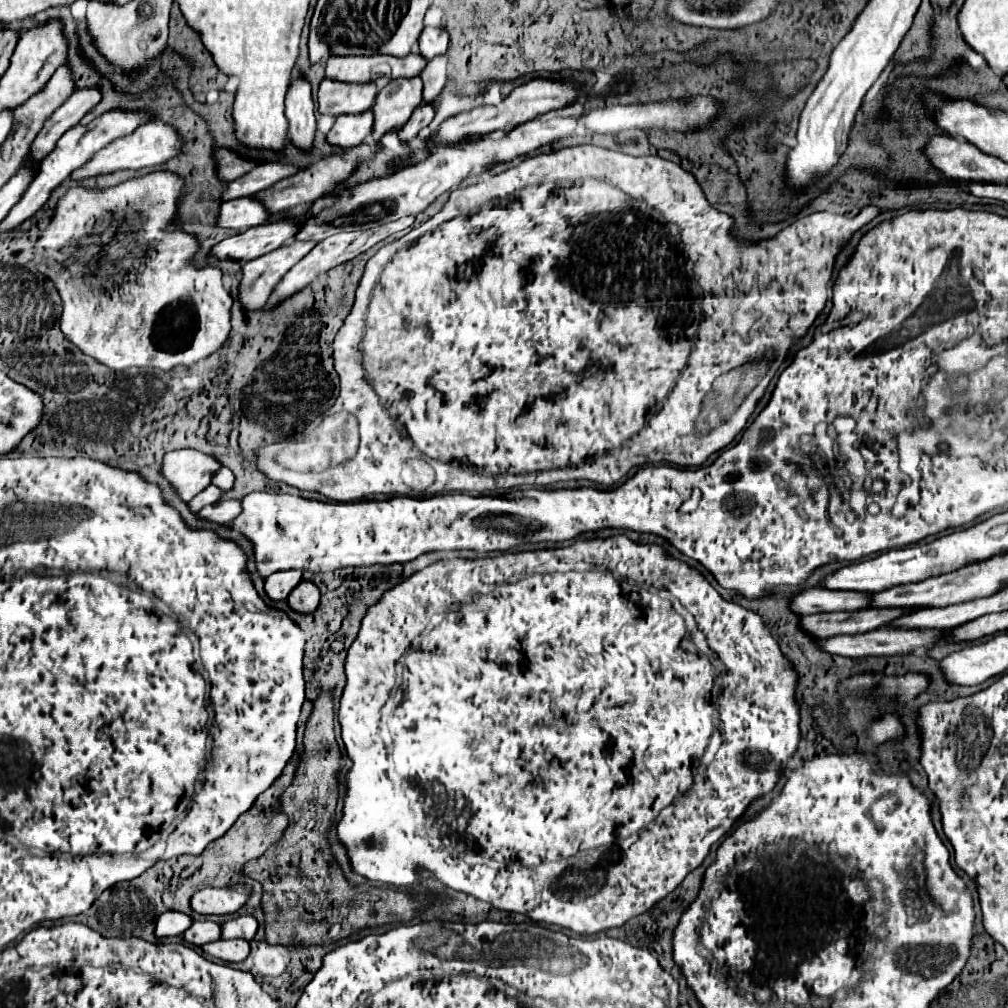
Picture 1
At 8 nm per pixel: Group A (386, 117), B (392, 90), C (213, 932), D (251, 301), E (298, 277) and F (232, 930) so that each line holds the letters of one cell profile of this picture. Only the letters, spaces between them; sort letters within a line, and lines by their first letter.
A B
C
D
E
F

